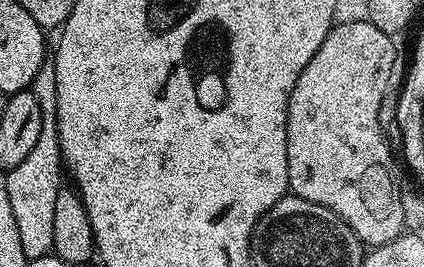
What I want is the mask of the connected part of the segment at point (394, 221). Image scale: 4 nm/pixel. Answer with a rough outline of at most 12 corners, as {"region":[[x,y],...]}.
{"region":[[336,23],[287,107],[290,195],[367,246],[404,231],[379,111],[389,34]]}

